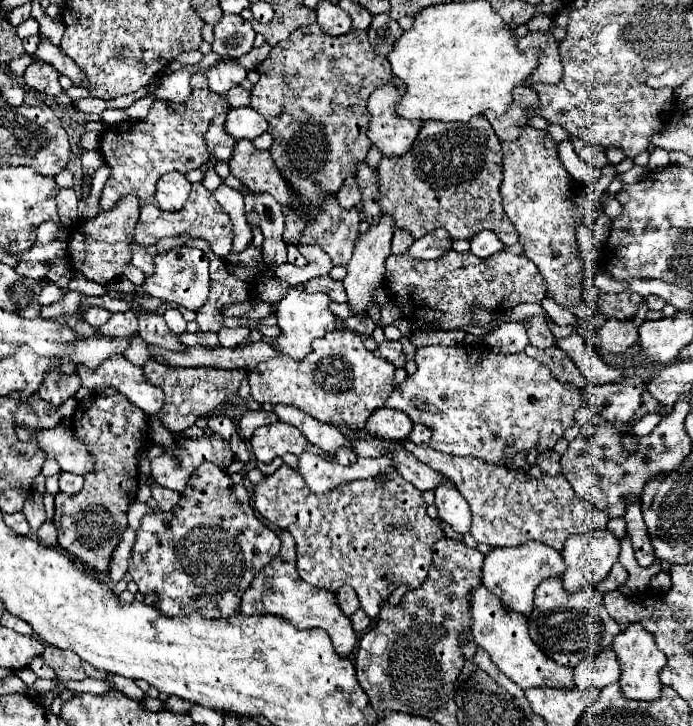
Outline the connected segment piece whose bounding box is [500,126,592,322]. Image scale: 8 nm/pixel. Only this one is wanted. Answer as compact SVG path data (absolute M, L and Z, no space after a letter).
M524 126L520 138L514 142L502 142L504 152L504 180L502 180L502 204L504 212L518 230L518 240L526 250L526 256L538 266L548 296L560 306L568 308L580 322L592 316L592 310L582 300L584 292L584 260L580 258L576 226L588 214L586 190L590 186L578 184L566 172L558 158L558 144L546 130Z

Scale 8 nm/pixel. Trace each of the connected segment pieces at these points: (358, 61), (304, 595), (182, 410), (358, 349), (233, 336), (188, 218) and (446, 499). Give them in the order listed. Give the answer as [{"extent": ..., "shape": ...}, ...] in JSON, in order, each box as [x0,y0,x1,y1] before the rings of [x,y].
[{"extent":[252,24,392,206],"shape":[[[318,24],[300,26],[288,40],[276,44],[268,58],[258,66],[260,80],[252,88],[252,108],[258,110],[266,122],[268,132],[274,134],[270,152],[280,174],[306,198],[312,206],[318,206],[326,194],[336,194],[348,176],[358,172],[358,162],[362,162],[372,146],[368,138],[370,112],[366,108],[368,96],[390,82],[392,70],[390,62],[370,48],[368,36],[362,30],[352,30],[346,36],[328,36]]]},{"extent":[242,532,356,656],"shape":[[[280,532],[280,540],[282,540],[282,548],[280,548],[278,556],[256,574],[254,582],[248,586],[246,594],[242,596],[242,614],[246,614],[246,616],[276,614],[276,616],[288,618],[300,630],[322,628],[334,640],[336,652],[340,656],[350,656],[352,648],[356,646],[356,634],[352,630],[350,618],[346,614],[342,614],[342,610],[338,608],[336,594],[330,590],[314,588],[314,586],[302,582],[302,578],[298,576],[298,570],[296,570],[294,538],[288,532]]]},{"extent":[144,360,248,432],"shape":[[[148,360],[144,364],[144,378],[152,384],[162,388],[166,402],[158,414],[160,422],[170,432],[184,432],[186,428],[194,426],[198,418],[208,416],[212,410],[216,410],[220,404],[226,402],[248,378],[246,370],[218,370],[218,368],[174,368],[164,366],[154,360]]]},{"extent":[248,330,394,428],"shape":[[[334,330],[312,342],[312,352],[296,362],[278,356],[258,364],[248,378],[250,394],[256,402],[290,404],[312,418],[328,424],[346,422],[352,428],[364,428],[368,416],[390,396],[394,364],[374,356],[364,348],[362,338],[352,330]]]},{"extent":[220,326,250,348],"shape":[[[246,326],[222,328],[220,330],[220,344],[230,348],[230,346],[236,346],[236,344],[242,344],[244,340],[248,340],[248,336],[250,336],[250,330]]]},{"extent":[134,184,232,256],"shape":[[[192,184],[186,204],[182,210],[178,212],[164,212],[154,204],[144,204],[140,208],[140,218],[138,224],[134,228],[134,240],[140,242],[142,246],[148,246],[152,242],[158,242],[164,236],[178,236],[178,234],[192,234],[196,238],[206,238],[212,246],[212,252],[216,256],[226,256],[232,252],[232,222],[228,218],[228,214],[220,208],[220,204],[214,200],[212,192],[208,192],[202,184]]]},{"extent":[434,478,470,534],"shape":[[[444,478],[444,482],[434,488],[434,494],[438,516],[460,534],[466,534],[470,530],[470,508],[462,494],[458,494],[458,488],[454,488],[454,482]]]}]

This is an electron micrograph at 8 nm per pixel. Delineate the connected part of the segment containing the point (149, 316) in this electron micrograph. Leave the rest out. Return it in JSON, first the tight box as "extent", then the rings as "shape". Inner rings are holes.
{"extent":[138,312,182,350],"shape":[[[140,312],[138,314],[138,324],[140,324],[138,334],[146,342],[158,344],[158,346],[166,346],[168,350],[182,350],[182,344],[178,342],[176,334],[170,332],[170,328],[166,326],[162,316],[158,316],[154,312]]]}

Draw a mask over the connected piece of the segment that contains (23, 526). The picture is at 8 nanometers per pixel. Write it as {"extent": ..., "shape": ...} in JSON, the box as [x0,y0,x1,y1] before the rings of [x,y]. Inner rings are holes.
{"extent":[4,512,30,534],"shape":[[[14,512],[14,514],[4,514],[4,522],[18,534],[30,534],[30,524],[26,520],[26,516],[22,512]]]}

